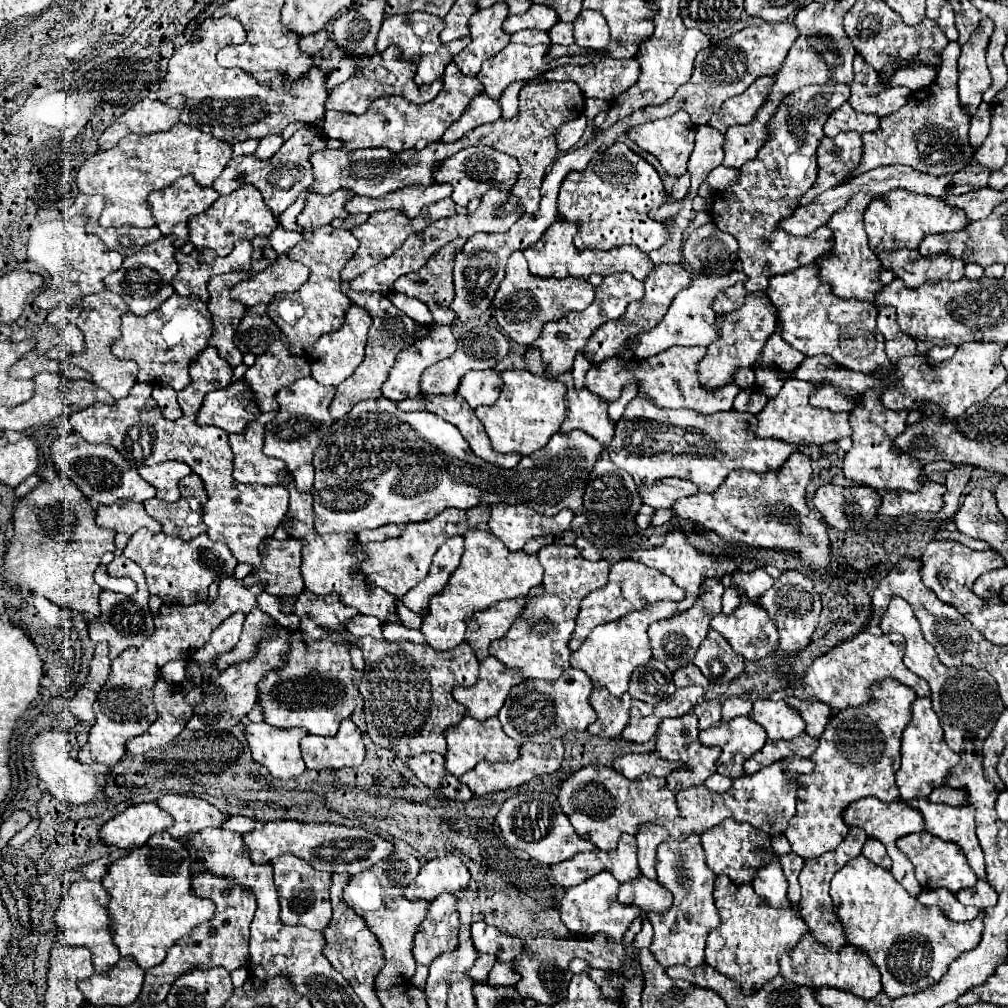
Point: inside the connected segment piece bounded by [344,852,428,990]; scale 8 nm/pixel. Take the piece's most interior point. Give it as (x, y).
(377, 895)

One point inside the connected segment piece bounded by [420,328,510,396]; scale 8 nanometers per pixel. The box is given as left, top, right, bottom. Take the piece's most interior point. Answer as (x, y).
(482, 348)

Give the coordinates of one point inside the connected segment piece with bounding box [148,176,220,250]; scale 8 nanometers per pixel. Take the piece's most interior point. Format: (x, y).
(171, 207)

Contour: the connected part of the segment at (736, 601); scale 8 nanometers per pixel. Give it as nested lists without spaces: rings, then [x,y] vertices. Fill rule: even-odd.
[[[730,586],[730,588],[726,588],[726,592],[724,592],[724,596],[722,596],[722,606],[724,606],[724,612],[726,614],[732,614],[734,612],[734,608],[736,606],[740,606],[740,592],[734,588],[734,586]]]

